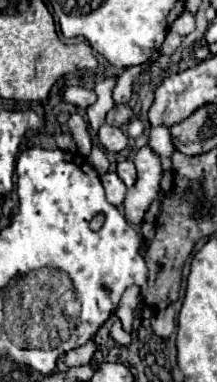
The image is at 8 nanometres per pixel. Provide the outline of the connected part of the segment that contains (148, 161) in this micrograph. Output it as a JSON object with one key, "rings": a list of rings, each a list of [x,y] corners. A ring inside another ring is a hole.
{"rings":[[[150,147],[138,149],[134,155],[134,165],[138,171],[138,179],[132,189],[128,189],[124,199],[124,213],[126,221],[132,225],[142,223],[142,215],[150,207],[150,203],[160,193],[160,179],[162,179],[162,167],[156,153],[152,153]]]}

